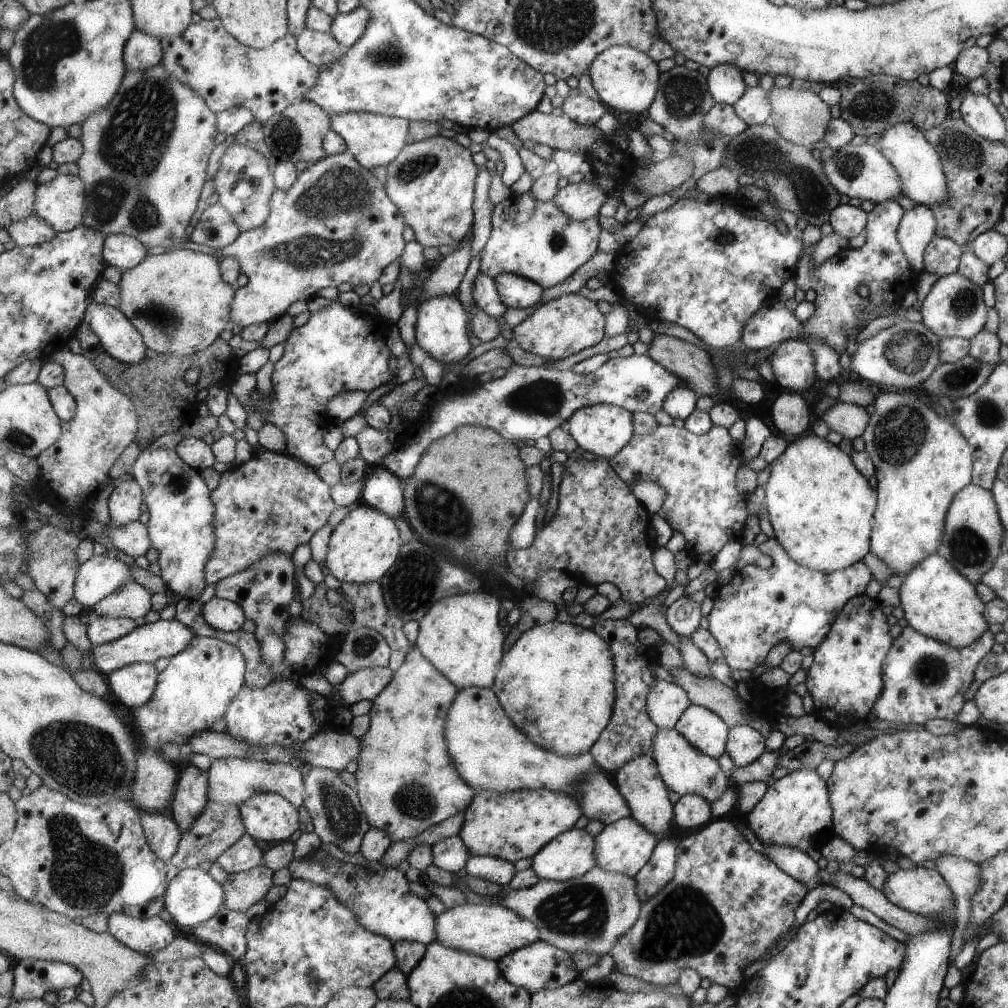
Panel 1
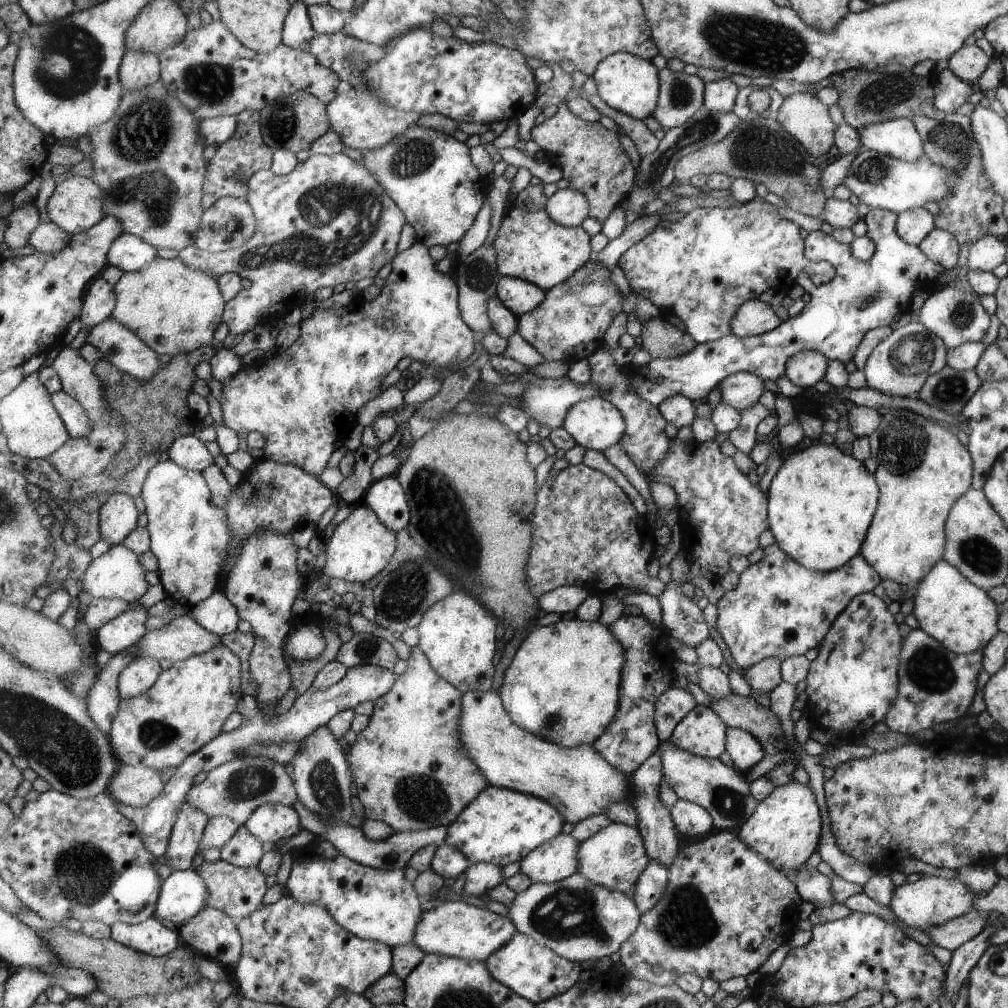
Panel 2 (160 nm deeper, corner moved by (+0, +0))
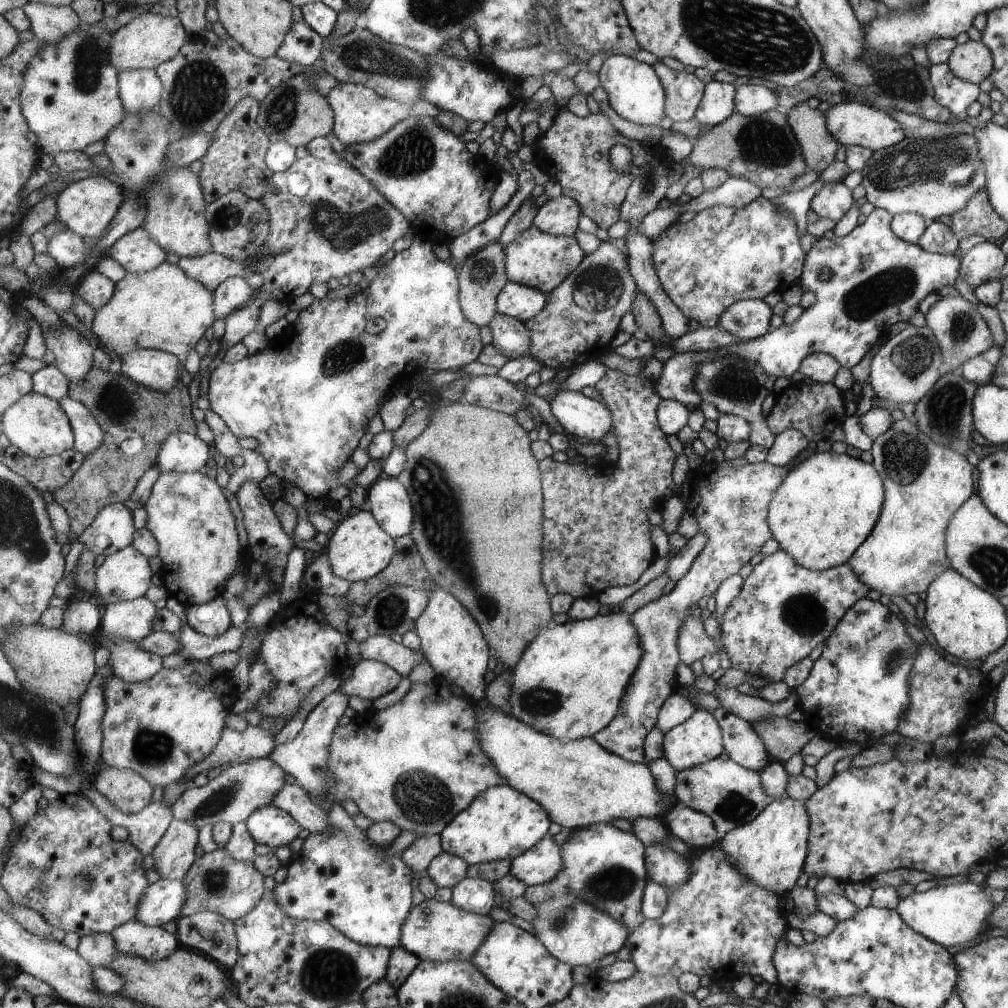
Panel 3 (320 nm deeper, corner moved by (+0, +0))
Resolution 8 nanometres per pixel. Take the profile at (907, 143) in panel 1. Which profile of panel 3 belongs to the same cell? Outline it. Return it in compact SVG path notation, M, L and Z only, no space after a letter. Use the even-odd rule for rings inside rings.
M853 101L830 105L824 112L826 127L835 140L843 146L857 145L872 152L897 144L904 136L898 121L891 119L883 110Z

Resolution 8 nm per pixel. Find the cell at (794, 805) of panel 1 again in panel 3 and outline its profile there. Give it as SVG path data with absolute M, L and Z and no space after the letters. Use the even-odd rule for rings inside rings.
M785 791L767 804L766 808L749 823L732 828L719 837L717 846L730 863L753 884L769 892L785 893L795 885L806 860L810 817L801 800L792 799Z

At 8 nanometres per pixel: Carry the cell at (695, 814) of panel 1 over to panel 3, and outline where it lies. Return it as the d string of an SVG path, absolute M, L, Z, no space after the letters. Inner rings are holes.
M683 802L675 804L664 817L670 832L684 840L691 848L700 848L703 851L719 840L719 832L714 827L714 821Z

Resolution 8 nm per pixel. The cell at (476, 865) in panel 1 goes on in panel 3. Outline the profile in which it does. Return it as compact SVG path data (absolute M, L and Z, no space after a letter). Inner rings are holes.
M467 877L452 888L450 902L466 911L487 916L495 908L496 891L494 882Z

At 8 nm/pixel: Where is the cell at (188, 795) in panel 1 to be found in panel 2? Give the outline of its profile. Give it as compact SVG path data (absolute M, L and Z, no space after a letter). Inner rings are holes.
M185 801L178 812L169 846L162 859L173 871L191 869L193 858L200 852L206 826L210 822L201 809Z

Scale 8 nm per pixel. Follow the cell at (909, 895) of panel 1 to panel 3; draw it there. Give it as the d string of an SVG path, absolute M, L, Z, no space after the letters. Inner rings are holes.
M966 880L947 886L935 885L924 892L913 891L899 899L894 909L916 933L947 947L965 944L984 933L989 928L988 917L995 907L985 887Z

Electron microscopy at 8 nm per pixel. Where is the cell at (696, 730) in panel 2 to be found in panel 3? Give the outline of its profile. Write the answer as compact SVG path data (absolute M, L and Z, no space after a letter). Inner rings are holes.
M709 711L697 712L665 733L664 758L676 771L698 767L721 754L721 735Z

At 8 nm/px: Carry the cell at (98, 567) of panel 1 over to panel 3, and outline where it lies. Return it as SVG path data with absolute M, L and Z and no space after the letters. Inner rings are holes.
M133 545L109 555L96 574L96 594L109 603L136 599L147 594L153 584L149 557Z

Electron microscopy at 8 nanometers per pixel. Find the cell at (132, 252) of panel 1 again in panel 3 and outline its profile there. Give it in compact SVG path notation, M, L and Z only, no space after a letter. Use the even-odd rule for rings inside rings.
M139 227L116 240L109 256L129 273L141 274L161 267L167 251L145 227Z

